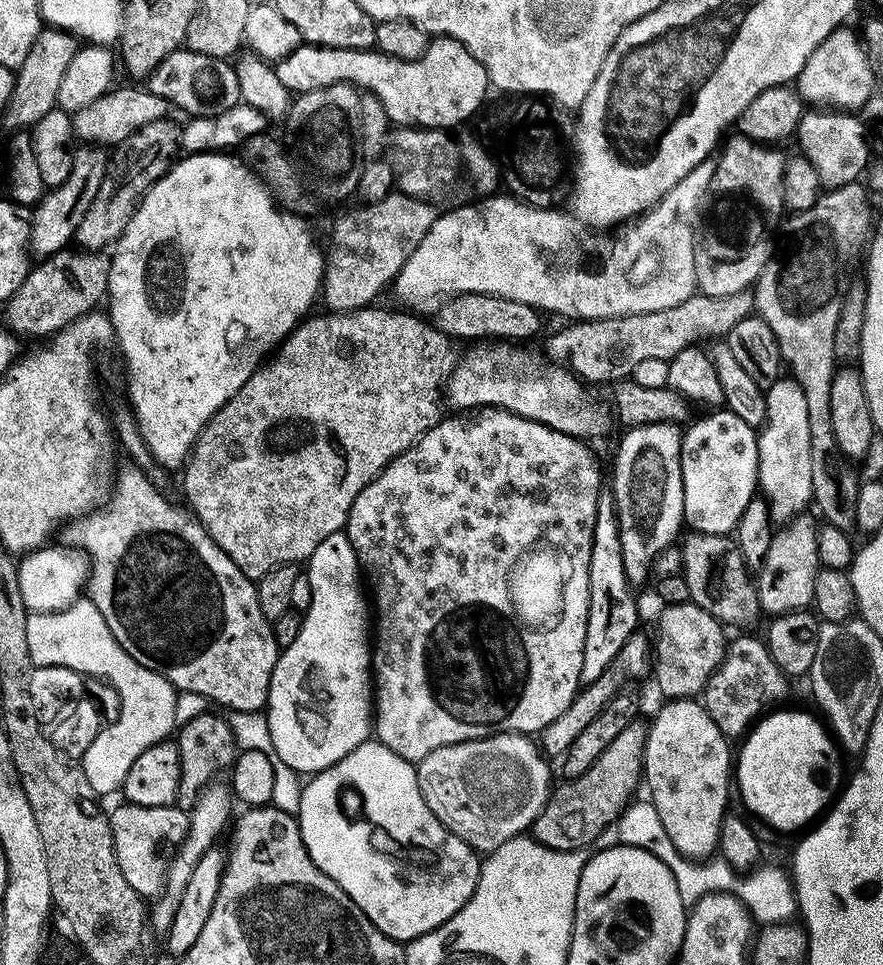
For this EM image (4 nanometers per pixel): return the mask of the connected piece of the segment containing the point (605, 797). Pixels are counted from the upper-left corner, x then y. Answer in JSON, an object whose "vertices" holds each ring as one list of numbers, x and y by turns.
{"vertices":[[640,722,628,724,626,730,622,730,622,734,618,734,618,738,614,738,614,742,610,742,610,746,606,746,606,750,602,750,598,762,594,762,594,766,590,766,590,770,586,770,586,774,565,779,563,781,565,784,557,783,549,794,545,808,530,827,534,839,547,848,553,848,559,852,574,852,587,849,587,844,595,845,601,834,609,831,610,826,617,823,625,808,633,802,637,795,637,793,635,794,636,787,641,787,647,737,648,730,643,723,641,725]]}

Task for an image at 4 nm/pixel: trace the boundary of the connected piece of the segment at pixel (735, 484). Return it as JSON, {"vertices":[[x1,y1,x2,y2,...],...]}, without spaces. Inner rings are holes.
{"vertices":[[727,410,708,413,701,420,693,419,680,438,684,518,689,529,727,537,739,529,744,512,753,503,752,491,755,493,758,488,758,432]]}

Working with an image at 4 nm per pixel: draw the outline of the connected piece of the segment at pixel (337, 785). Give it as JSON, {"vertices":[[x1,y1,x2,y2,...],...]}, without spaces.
{"vertices":[[369,738,364,743,359,744,353,752,346,754,346,758,342,758,334,766,323,768,321,772,315,773,309,780,312,781,305,786,304,793,300,796,300,812,298,811,300,833,304,839,306,850,318,866,318,870,322,870,322,874,334,878,334,882,338,882,338,886,342,886,344,893,364,911,366,918,370,918,370,922,374,922,374,926,378,926,378,930,382,930,382,934,401,942,417,940,422,934,426,934,430,930,442,926,450,918,454,918,454,914,458,914,458,910,462,910,462,906,466,906,466,902,472,897,478,886,481,857,475,849,471,848,462,838,451,833,431,813,430,807,422,796,422,790,419,789,413,761,403,760,401,756,394,754,394,750,390,750,385,744]]}

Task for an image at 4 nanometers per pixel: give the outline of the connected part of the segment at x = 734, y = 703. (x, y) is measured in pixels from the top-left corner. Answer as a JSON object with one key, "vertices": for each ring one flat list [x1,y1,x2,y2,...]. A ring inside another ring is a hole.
{"vertices":[[740,636,733,644,731,641,727,645,723,662,712,671,712,677,702,693,702,703,718,726,718,730,722,730,729,738,735,738,739,732,744,734,749,731,750,725,765,711,763,708,767,704,772,704,787,694,788,684,789,677,785,676,784,671,774,662,767,643,761,637,759,640,756,636]]}

